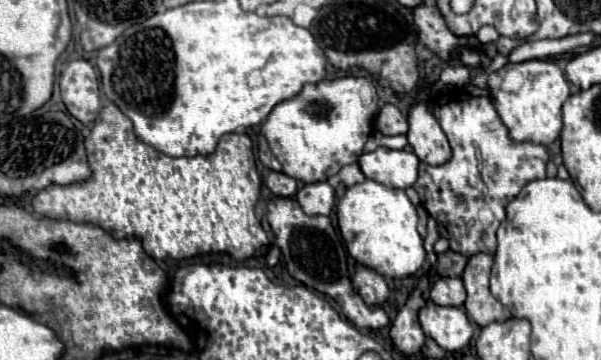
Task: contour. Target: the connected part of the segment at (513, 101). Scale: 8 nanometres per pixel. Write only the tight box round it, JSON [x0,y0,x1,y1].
[490,60,570,146]

